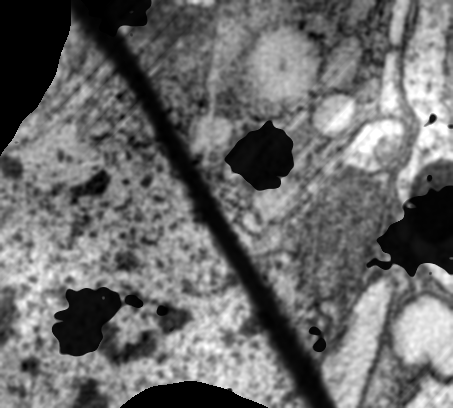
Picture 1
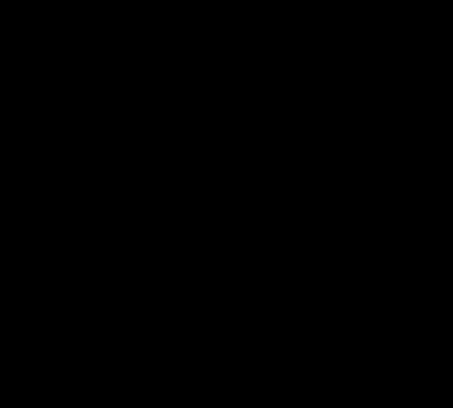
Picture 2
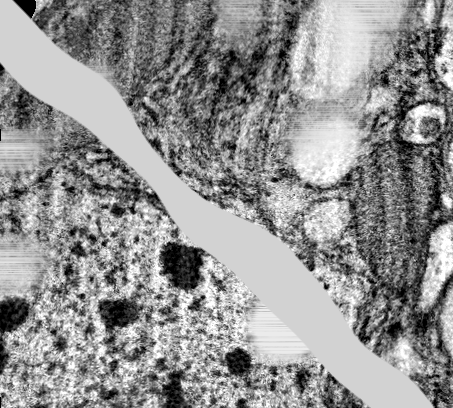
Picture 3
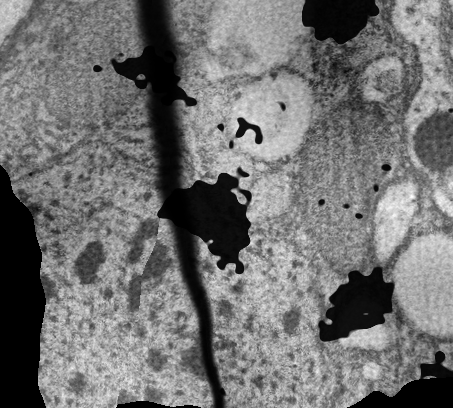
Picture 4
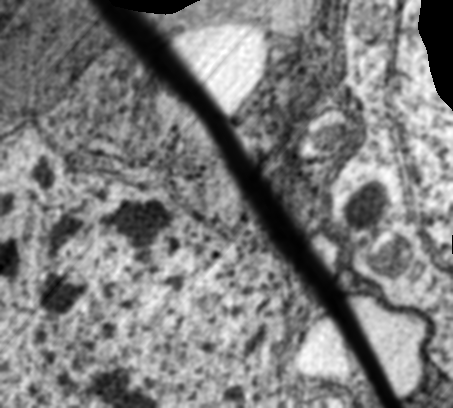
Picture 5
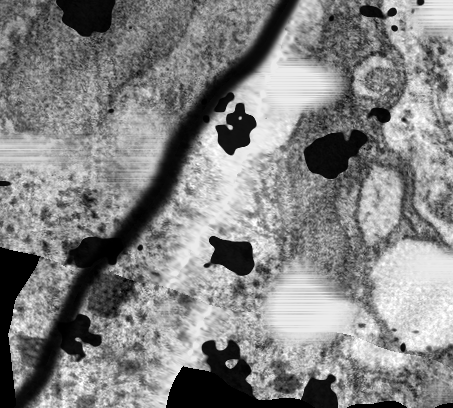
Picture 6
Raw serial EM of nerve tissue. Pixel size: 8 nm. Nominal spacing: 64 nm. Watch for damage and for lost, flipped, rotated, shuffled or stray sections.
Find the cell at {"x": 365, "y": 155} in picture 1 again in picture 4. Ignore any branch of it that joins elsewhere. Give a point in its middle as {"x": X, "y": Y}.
{"x": 385, "y": 77}

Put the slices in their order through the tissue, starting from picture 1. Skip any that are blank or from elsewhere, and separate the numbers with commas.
1, 3, 4, 5, 6

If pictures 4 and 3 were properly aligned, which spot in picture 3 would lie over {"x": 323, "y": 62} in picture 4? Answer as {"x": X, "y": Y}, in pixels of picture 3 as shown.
{"x": 376, "y": 97}

